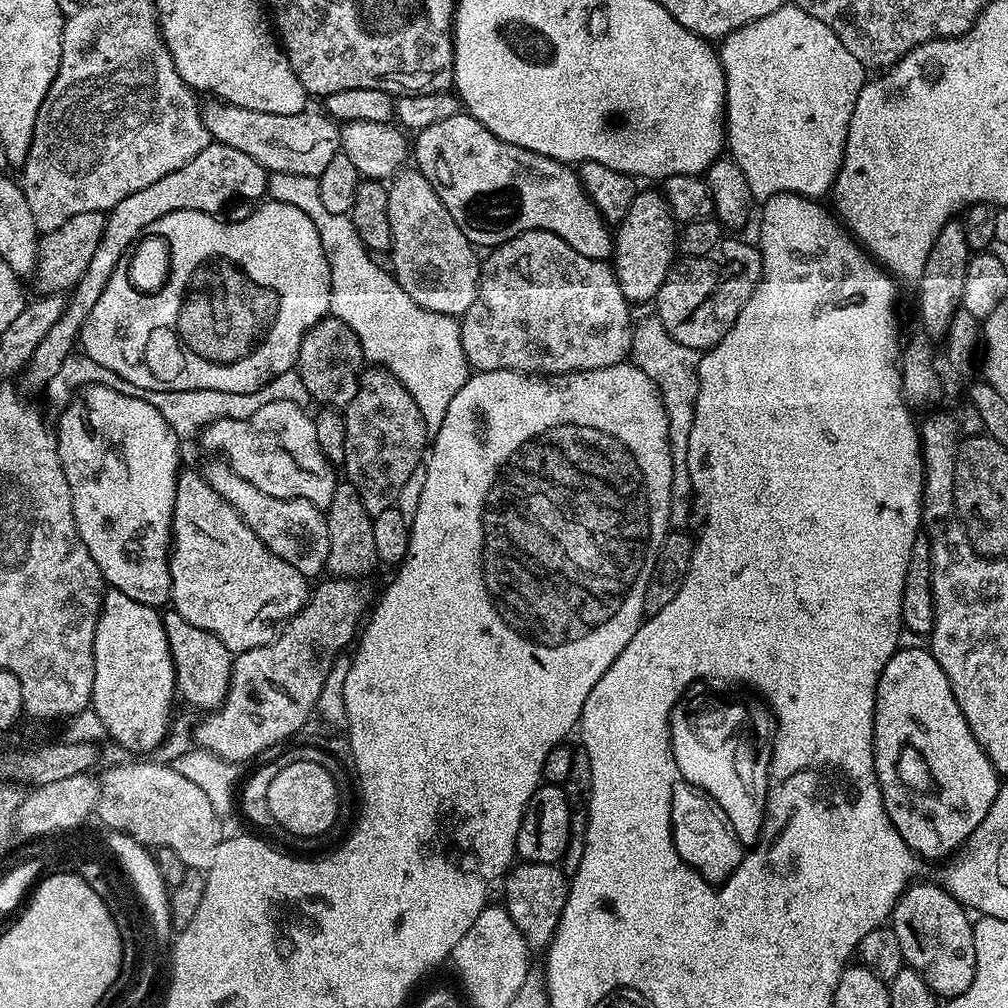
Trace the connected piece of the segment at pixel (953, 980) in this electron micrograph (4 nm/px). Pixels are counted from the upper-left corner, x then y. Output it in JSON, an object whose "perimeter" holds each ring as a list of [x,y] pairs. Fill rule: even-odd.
{"perimeter":[[[913,882],[904,889],[900,901],[892,908],[890,927],[892,933],[898,938],[898,946],[902,946],[905,965],[913,968],[937,997],[951,998],[970,990],[970,982],[974,982],[976,959],[974,958],[974,934],[972,933],[973,921],[968,920],[969,913],[964,905],[955,900],[939,883],[920,883]]]}

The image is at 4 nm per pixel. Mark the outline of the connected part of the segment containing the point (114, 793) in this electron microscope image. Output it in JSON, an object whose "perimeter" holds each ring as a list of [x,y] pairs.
{"perimeter":[[[171,763],[165,764],[116,764],[113,768],[108,768],[104,772],[104,777],[99,777],[100,797],[96,799],[95,815],[100,816],[100,820],[105,829],[112,829],[118,832],[124,832],[130,835],[138,843],[147,846],[149,849],[169,848],[178,854],[178,858],[182,858],[185,868],[189,870],[207,870],[214,862],[214,854],[218,850],[222,833],[220,833],[221,817],[214,814],[214,806],[210,806],[210,801],[206,799],[206,794],[202,794],[202,790],[198,786],[194,786],[194,782],[190,782],[190,778],[182,778],[182,774],[178,774],[178,770],[172,768]]]}

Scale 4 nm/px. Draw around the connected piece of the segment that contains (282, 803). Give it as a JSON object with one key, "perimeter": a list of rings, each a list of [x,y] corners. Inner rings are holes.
{"perimeter":[[[293,762],[286,766],[270,782],[270,790],[266,790],[268,815],[277,820],[292,836],[320,836],[328,832],[336,824],[336,815],[342,808],[338,798],[338,790],[334,786],[334,778],[317,766],[315,762]]]}

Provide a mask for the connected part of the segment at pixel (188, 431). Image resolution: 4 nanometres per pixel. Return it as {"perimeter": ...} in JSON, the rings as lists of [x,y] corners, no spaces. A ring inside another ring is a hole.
{"perimeter":[[[293,370],[278,374],[268,384],[264,384],[258,390],[246,394],[230,394],[226,390],[182,390],[181,392],[149,392],[146,399],[162,418],[176,431],[177,436],[187,438],[195,437],[208,424],[213,424],[226,418],[250,418],[257,410],[262,410],[266,402],[294,402],[304,406],[309,403],[310,397],[303,384],[300,373]]]}

